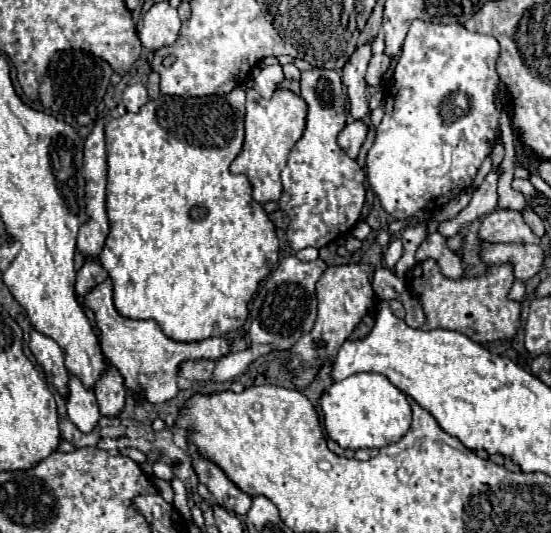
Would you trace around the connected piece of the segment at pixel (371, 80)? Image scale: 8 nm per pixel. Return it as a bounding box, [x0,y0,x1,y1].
[365,54,391,86]

